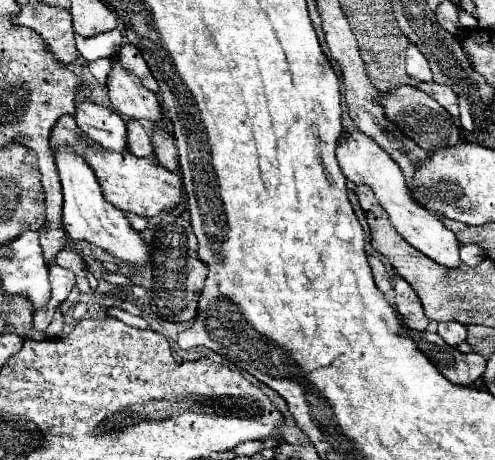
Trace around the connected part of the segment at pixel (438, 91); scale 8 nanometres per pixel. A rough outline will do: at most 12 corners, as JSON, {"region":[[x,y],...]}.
{"region":[[421,82],[417,88],[433,96],[451,116],[459,118],[459,98],[449,86]]}

